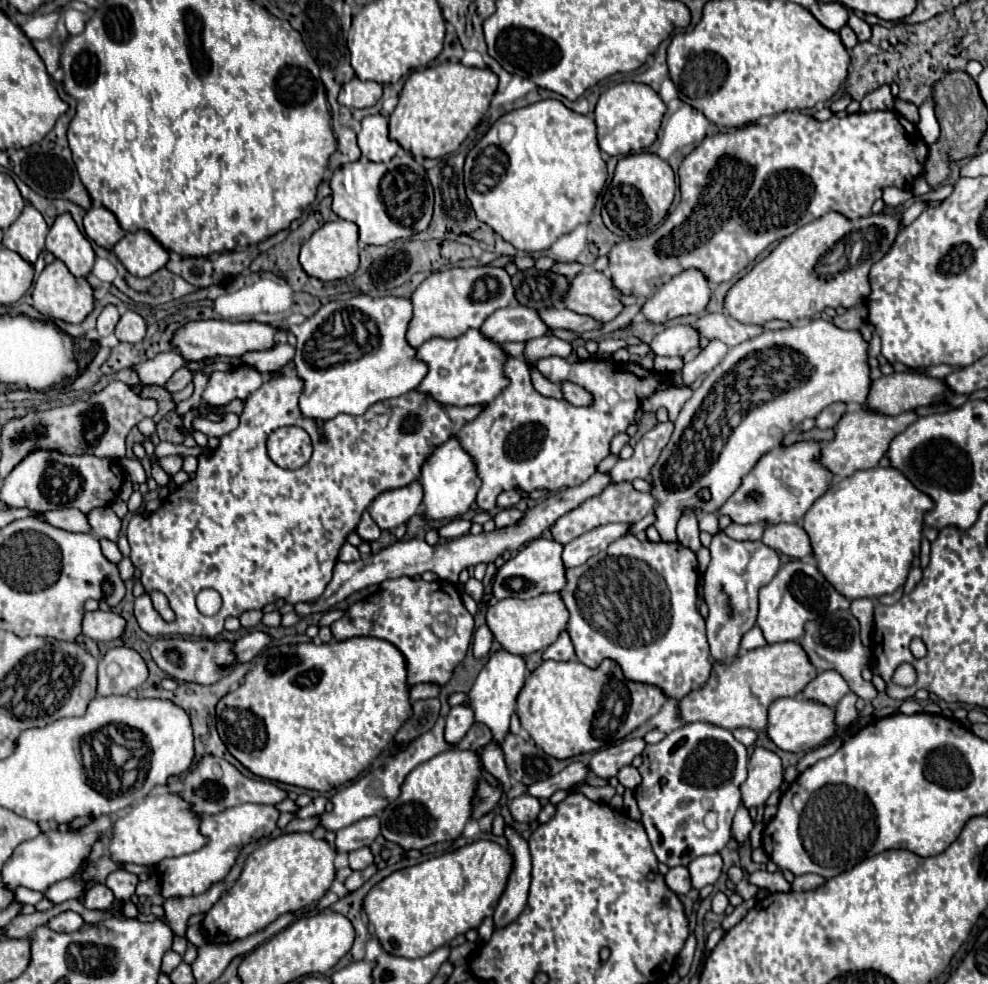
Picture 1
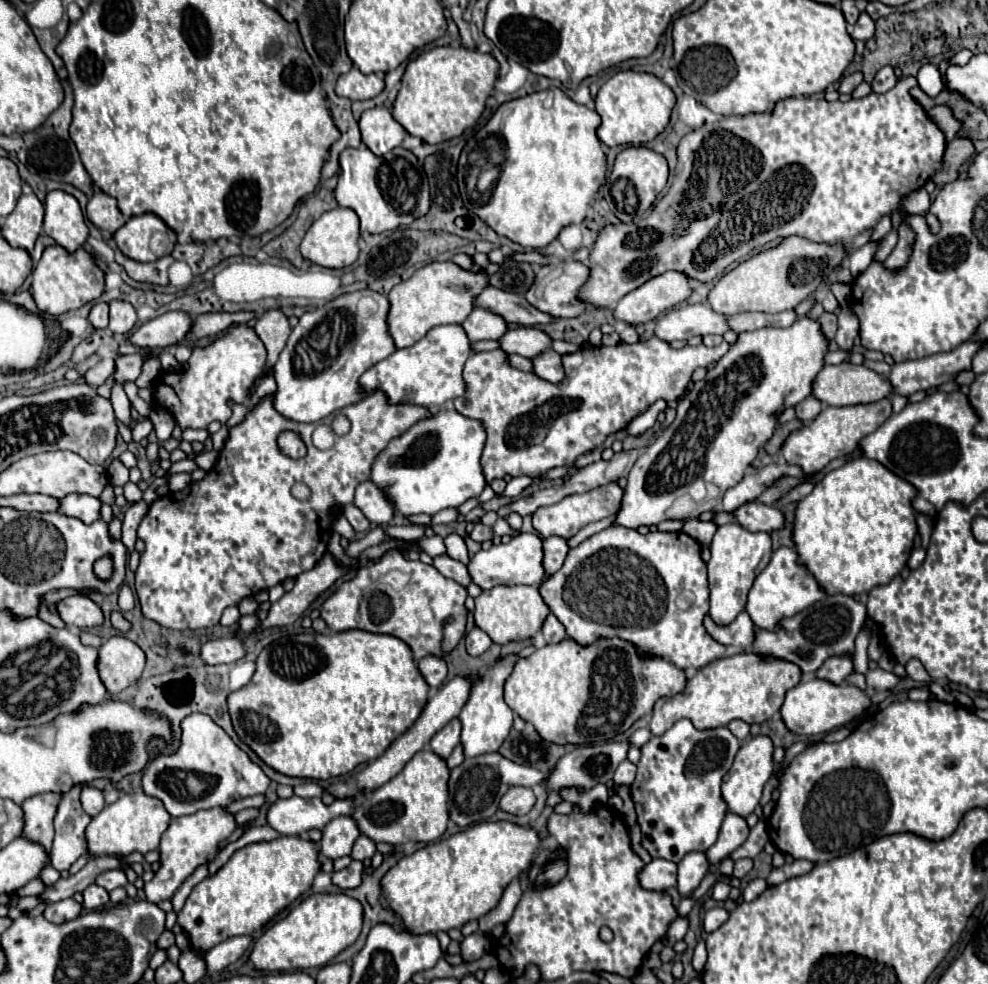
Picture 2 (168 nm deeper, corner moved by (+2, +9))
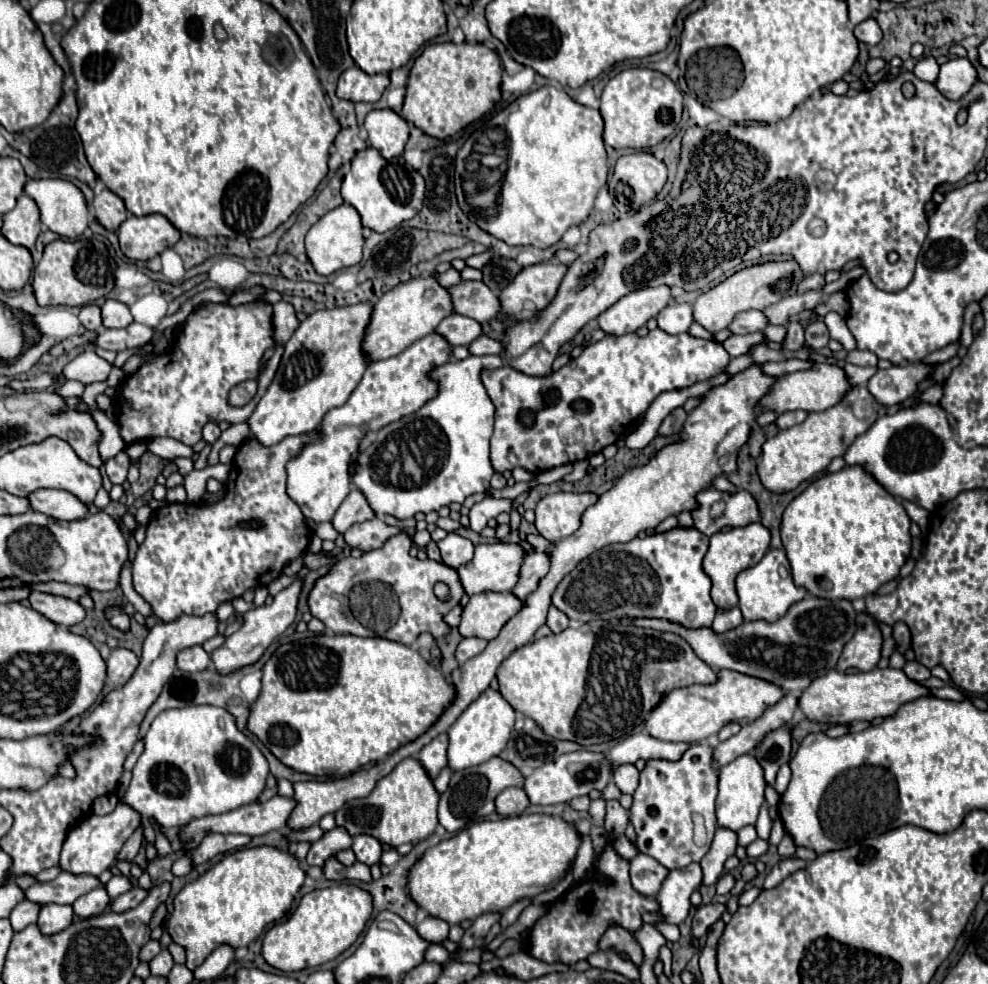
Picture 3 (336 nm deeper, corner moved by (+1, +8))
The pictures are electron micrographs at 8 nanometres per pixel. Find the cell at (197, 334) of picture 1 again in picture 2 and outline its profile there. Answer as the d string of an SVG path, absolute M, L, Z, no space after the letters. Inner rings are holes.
M168 311L148 323L144 323L132 337L130 343L150 349L176 347L192 331L194 319L184 311Z

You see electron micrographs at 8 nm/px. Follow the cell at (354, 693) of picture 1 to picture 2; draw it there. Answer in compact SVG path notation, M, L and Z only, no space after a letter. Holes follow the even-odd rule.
M360 629L326 635L300 633L274 641L260 651L250 683L230 693L228 713L240 741L274 771L290 777L330 781L380 757L416 721L426 705L428 689L410 647L394 635Z

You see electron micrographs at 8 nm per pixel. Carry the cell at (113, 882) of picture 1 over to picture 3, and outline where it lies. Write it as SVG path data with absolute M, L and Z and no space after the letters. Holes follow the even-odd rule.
M61 872L55 880L45 884L33 884L25 890L25 898L35 904L73 904L79 896L87 894L93 888L99 888L99 880L95 876L71 876L69 872Z

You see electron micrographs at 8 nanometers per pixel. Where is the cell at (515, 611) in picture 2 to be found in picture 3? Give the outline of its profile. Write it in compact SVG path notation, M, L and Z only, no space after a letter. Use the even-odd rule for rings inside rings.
M483 592L469 598L467 606L463 606L459 634L463 638L477 636L483 640L493 640L503 624L517 614L523 606L519 598L511 592Z

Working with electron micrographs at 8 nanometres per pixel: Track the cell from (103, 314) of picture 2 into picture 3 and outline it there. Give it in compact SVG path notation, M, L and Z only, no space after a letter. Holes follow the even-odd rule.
M87 304L87 306L83 306L81 312L79 312L79 320L81 320L81 324L83 324L87 330L97 330L97 328L101 328L103 320L101 320L101 310L99 310L99 306L97 306L97 304Z

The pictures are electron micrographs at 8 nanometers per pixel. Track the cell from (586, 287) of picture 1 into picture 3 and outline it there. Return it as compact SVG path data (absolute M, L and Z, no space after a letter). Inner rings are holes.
M539 262L527 266L515 280L501 290L501 312L515 320L533 320L557 294L557 288L567 272L565 264Z

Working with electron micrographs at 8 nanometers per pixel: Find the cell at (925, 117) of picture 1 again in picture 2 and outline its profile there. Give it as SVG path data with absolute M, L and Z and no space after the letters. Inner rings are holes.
M924 65L924 67L918 71L916 79L918 79L920 89L922 89L928 97L936 97L936 95L942 91L942 87L944 87L944 85L942 85L942 79L940 79L940 71L938 71L936 65Z

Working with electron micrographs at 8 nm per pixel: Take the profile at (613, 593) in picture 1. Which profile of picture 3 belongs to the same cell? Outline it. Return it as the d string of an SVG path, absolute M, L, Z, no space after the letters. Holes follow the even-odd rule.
M681 526L663 534L633 538L625 544L609 544L581 560L581 564L557 586L551 602L569 618L583 622L593 618L647 616L667 618L685 628L711 626L717 606L709 596L711 580L701 566L707 548L707 536L695 528Z

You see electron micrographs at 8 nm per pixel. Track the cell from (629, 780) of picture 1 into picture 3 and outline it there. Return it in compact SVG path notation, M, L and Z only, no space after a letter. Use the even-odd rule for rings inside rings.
M625 764L625 766L619 766L613 774L613 780L617 784L617 788L623 792L623 794L633 794L637 784L639 784L639 770L631 764Z

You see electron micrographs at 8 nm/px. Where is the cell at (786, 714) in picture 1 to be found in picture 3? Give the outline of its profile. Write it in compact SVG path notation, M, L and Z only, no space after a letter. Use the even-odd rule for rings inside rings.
M875 668L869 672L845 674L831 670L827 676L815 680L807 690L801 692L799 706L807 718L827 724L851 724L855 720L875 720L875 718L891 718L897 716L897 710L921 696L927 696L929 688L907 678L903 670L895 668Z

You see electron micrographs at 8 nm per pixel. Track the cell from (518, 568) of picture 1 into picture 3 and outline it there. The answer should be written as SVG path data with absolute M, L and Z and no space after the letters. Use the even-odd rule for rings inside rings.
M487 542L475 546L475 556L469 564L463 564L463 568L457 568L459 582L467 596L481 594L481 592L509 592L517 584L519 566L523 562L523 548L517 544L507 542Z

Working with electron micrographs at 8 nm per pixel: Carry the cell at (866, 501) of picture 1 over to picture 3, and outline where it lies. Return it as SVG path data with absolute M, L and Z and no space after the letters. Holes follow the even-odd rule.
M845 466L841 472L819 476L785 508L781 540L797 586L825 600L855 600L873 594L899 574L911 550L909 524L911 520L905 508L875 478L861 466Z

